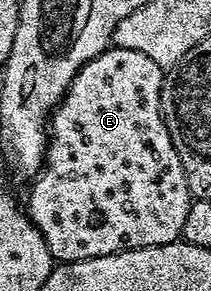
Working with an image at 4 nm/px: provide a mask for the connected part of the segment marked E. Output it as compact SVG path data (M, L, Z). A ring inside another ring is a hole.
M110 47L97 58L90 60L80 72L75 75L62 104L55 109L49 120L49 143L45 153L45 163L37 175L30 181L31 189L27 192L25 211L31 217L37 230L45 238L52 257L59 262L73 260L92 260L98 256L108 256L118 252L128 252L134 248L152 248L162 244L174 244L183 235L185 214L189 214L189 206L193 199L185 170L181 160L177 158L177 150L173 150L173 142L169 138L169 130L163 121L161 106L161 90L165 79L164 69L136 50Z

